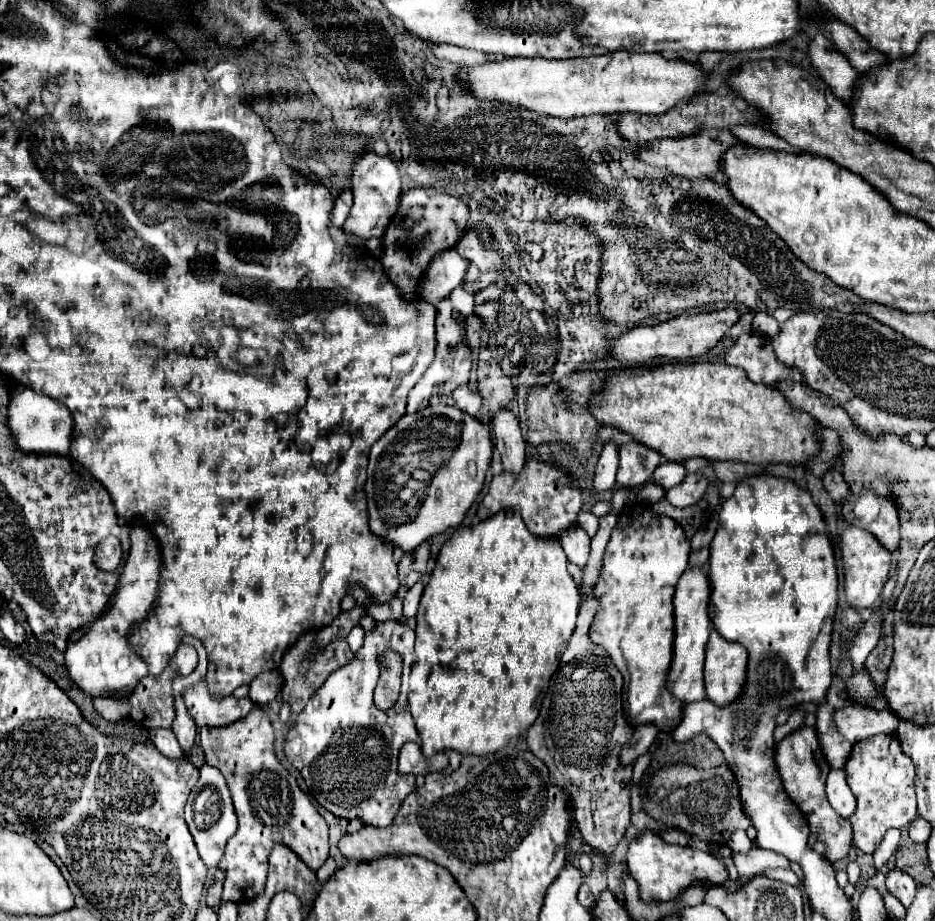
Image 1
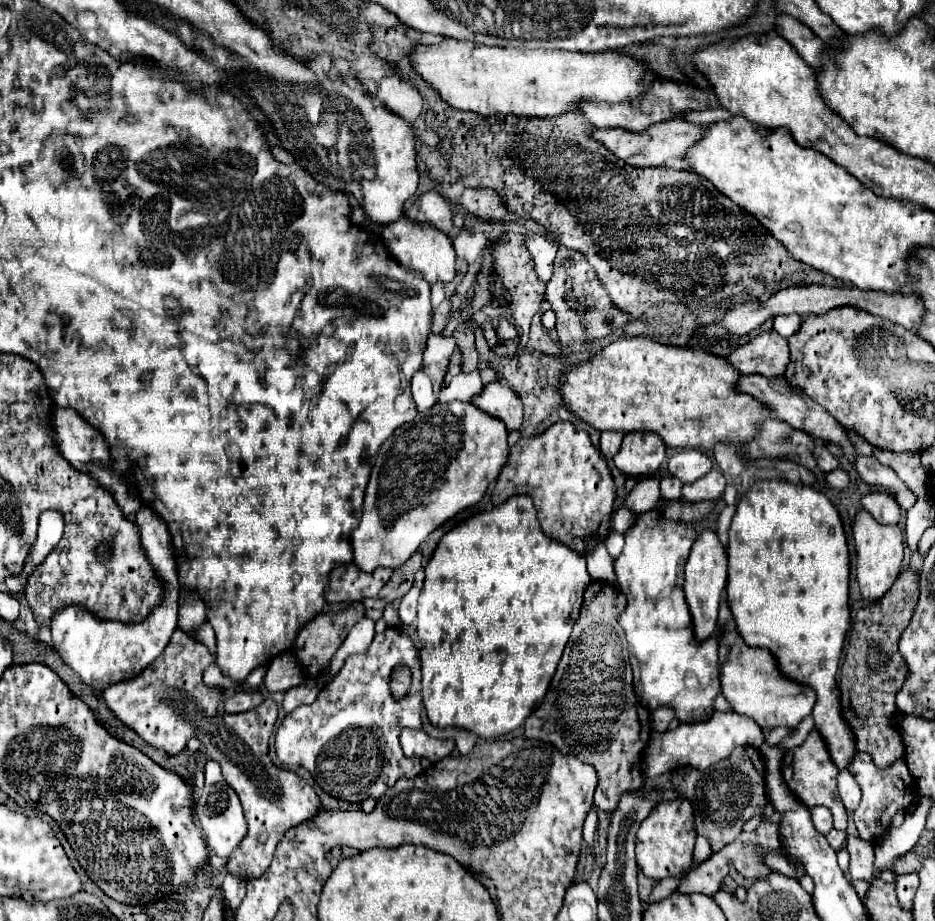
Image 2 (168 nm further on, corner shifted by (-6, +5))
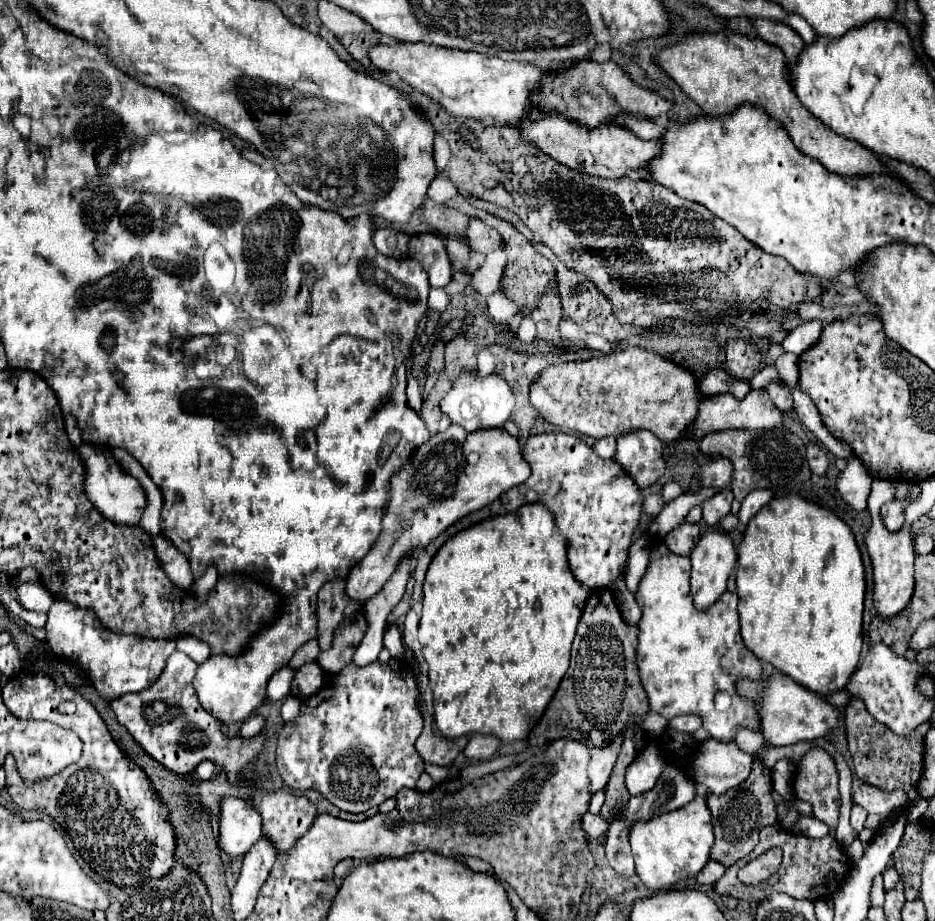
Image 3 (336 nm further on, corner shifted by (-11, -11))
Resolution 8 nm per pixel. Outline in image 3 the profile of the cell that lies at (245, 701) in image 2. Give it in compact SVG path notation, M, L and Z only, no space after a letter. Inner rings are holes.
M252 714L250 718L246 718L246 720L242 722L242 726L240 726L240 734L242 734L244 738L250 738L250 736L260 734L262 728L264 728L264 716L260 716L260 714Z

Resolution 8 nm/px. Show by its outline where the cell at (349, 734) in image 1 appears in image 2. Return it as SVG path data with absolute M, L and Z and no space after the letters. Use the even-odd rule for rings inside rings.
M387 628L381 634L375 634L369 650L365 654L349 656L345 666L339 670L339 674L321 688L315 702L309 706L299 706L291 714L285 716L281 722L277 734L275 734L275 754L277 758L287 766L303 766L307 768L315 782L333 798L347 800L347 802L363 802L365 798L373 796L375 800L381 798L389 786L393 786L401 776L417 776L421 772L419 758L405 756L399 744L399 734L405 726L409 728L421 728L421 670L419 670L419 652L413 640L395 630ZM389 666L409 666L411 670L411 688L409 694L403 698L393 698L391 694L391 674L393 668Z

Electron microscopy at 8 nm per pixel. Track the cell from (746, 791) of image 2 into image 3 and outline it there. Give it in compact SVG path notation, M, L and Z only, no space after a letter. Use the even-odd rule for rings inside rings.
M754 760L750 776L738 788L732 788L724 794L708 794L706 802L712 812L714 826L714 846L710 850L710 858L726 868L732 866L736 860L748 856L748 852L758 844L762 828L776 824L776 802L772 798L772 772L760 760Z

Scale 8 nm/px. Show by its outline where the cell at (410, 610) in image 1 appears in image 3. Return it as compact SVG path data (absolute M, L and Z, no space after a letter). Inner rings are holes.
M410 610L410 612L406 614L406 620L404 620L404 636L402 636L402 640L404 640L404 644L406 644L408 648L412 648L412 650L416 652L416 656L418 656L420 662L422 662L420 642L418 642L418 624L420 624L420 616L418 616L414 610Z

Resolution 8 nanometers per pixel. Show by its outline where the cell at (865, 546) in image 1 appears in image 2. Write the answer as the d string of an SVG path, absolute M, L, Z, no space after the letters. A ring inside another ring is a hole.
M859 512L853 522L853 536L857 548L857 582L863 598L875 602L893 586L893 582L901 572L901 562L905 552L903 530L899 526L877 524L877 520L869 516L869 512Z

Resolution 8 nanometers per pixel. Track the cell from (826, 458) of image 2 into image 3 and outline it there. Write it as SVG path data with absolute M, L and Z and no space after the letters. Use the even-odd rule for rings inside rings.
M810 444L806 450L808 450L808 464L810 464L810 470L812 470L816 476L824 476L824 474L826 474L826 468L828 468L826 452L824 452L822 448L818 448L816 444Z

